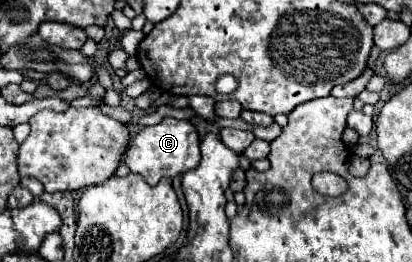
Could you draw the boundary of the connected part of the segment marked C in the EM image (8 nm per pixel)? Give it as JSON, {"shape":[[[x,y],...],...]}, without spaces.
{"shape":[[[165,117],[161,123],[157,123],[153,127],[143,127],[131,139],[131,145],[123,157],[127,167],[133,173],[143,175],[143,179],[151,187],[155,187],[159,183],[159,179],[163,179],[163,177],[177,177],[177,175],[183,175],[183,173],[195,169],[199,159],[201,159],[201,155],[199,155],[197,129],[189,121],[179,121],[173,117]]]}

